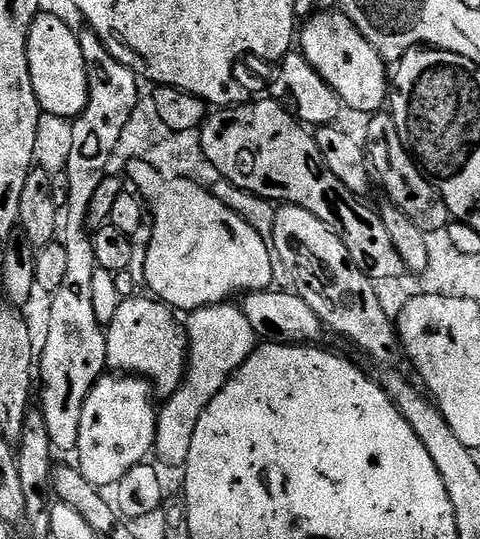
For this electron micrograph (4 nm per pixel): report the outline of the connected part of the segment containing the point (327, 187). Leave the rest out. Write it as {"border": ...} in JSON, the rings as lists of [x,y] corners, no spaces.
{"border":[[[266,100],[257,101],[254,105],[230,105],[210,112],[199,130],[206,159],[214,164],[224,180],[230,181],[235,187],[243,187],[274,203],[298,205],[311,211],[315,219],[323,219],[323,223],[327,223],[327,227],[331,227],[335,235],[343,239],[343,247],[347,247],[355,267],[359,267],[359,271],[363,271],[363,275],[367,275],[370,281],[382,283],[381,281],[393,281],[396,277],[406,276],[403,259],[399,259],[399,251],[395,251],[395,243],[391,243],[391,235],[387,235],[387,227],[383,227],[380,212],[365,205],[369,203],[347,191],[347,187],[343,187],[343,183],[335,179],[335,171],[331,171],[323,155],[319,155],[313,133],[304,124],[292,117],[280,102]]]}

